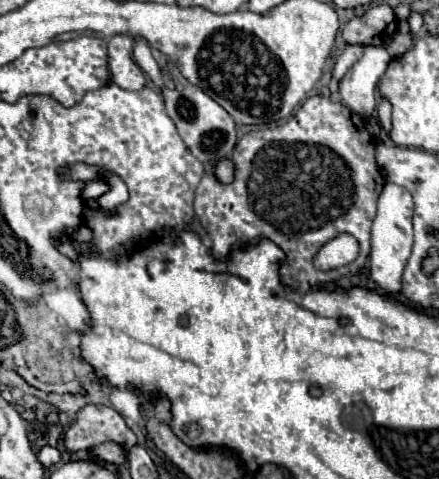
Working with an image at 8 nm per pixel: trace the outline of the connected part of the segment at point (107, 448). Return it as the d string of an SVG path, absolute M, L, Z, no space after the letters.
M102 443L92 449L92 455L104 463L122 463L124 461L124 449L118 443Z

